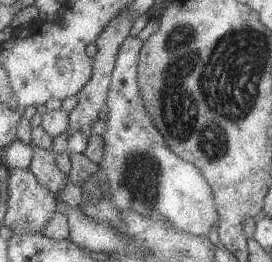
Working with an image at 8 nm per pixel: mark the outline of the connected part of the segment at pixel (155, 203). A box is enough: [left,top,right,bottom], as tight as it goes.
[99,35,218,237]

